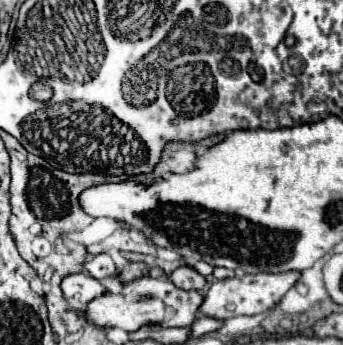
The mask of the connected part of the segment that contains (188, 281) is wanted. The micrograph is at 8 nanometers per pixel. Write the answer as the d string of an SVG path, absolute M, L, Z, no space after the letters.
M177 267L171 275L169 275L169 281L173 285L177 285L179 289L195 289L195 291L203 291L207 281L205 277L201 277L197 271L189 269L189 267Z

